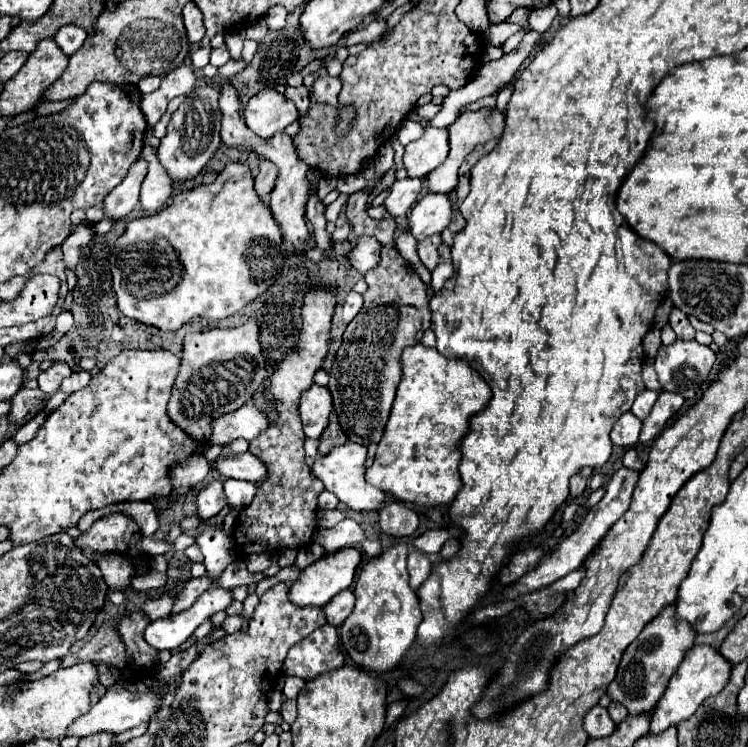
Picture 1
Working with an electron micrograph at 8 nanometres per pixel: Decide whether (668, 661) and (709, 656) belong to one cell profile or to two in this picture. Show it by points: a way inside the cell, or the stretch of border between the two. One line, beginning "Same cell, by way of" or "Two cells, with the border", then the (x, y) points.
Two cells, with the border (651, 713), (656, 708), (659, 699), (663, 696), (672, 674), (675, 674), (677, 667), (685, 658), (685, 653), (695, 644)

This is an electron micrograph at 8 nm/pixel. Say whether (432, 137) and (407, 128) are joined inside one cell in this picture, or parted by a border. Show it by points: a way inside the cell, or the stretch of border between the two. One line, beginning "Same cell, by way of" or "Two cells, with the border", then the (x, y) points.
Two cells, with the border (405, 146), (410, 145), (413, 141), (419, 139), (419, 137), (423, 135), (423, 131), (426, 129), (426, 127)

